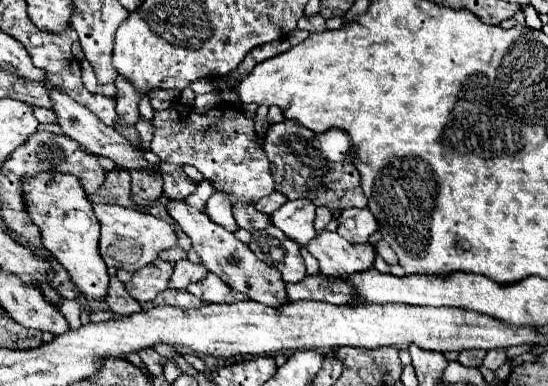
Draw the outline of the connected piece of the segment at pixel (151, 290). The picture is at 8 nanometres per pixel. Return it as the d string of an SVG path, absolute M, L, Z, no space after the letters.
M156 260L132 274L132 280L126 284L126 292L138 302L150 302L168 288L172 272L174 264Z

